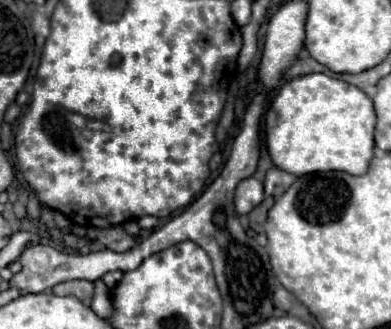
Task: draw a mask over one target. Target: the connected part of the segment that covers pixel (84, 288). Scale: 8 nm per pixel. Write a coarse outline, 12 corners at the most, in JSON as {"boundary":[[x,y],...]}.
{"boundary":[[89,280],[59,282],[53,290],[57,296],[73,294],[85,306],[93,298]]}

